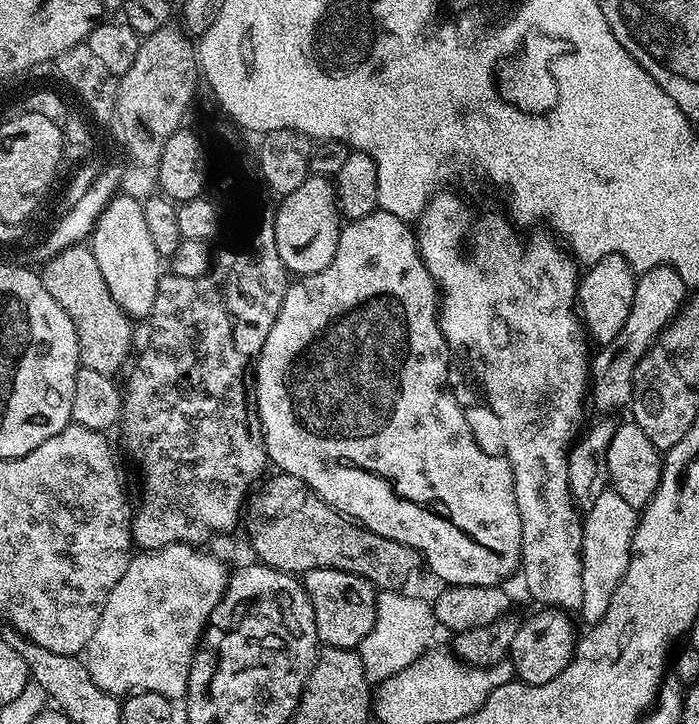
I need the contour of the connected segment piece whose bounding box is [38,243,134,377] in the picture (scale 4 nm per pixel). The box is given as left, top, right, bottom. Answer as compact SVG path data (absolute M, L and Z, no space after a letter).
M76 243L54 254L42 264L38 279L60 311L67 314L70 322L74 322L79 363L90 370L98 370L98 374L115 377L116 371L128 360L134 324L120 309L118 302L114 302L106 280L102 278L102 270L98 270L98 262L94 262L91 247Z

